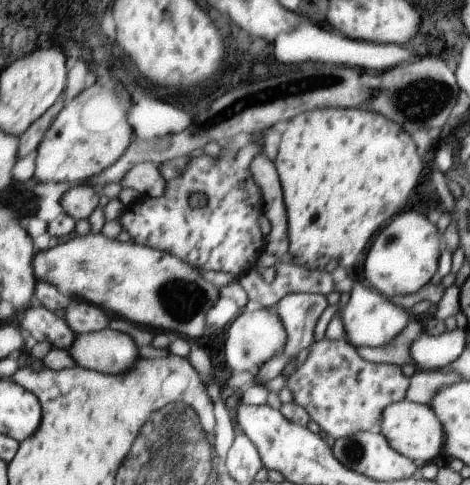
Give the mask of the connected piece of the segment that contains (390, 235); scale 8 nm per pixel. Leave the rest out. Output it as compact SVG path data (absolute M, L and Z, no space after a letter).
M401 213L397 221L389 221L389 225L385 225L381 233L377 233L377 241L373 241L369 253L365 253L363 277L373 289L377 289L381 295L387 295L387 298L393 295L411 295L433 277L437 257L437 229L419 213Z

